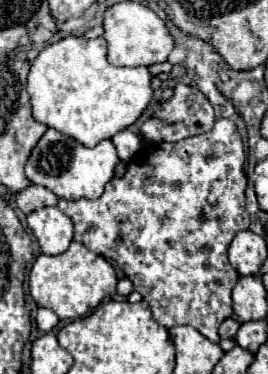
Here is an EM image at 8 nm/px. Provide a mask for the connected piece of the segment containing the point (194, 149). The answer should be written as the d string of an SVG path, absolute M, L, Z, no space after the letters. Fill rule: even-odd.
M217 119L213 129L207 131L207 133L201 133L201 135L195 135L195 137L187 137L183 141L177 141L177 143L157 143L157 145L149 145L149 147L143 147L127 165L127 171L123 177L115 177L107 183L105 187L105 193L99 197L99 199L79 199L79 201L65 201L65 199L59 199L57 207L73 221L73 227L75 227L75 235L73 239L83 243L89 251L109 259L109 261L115 261L121 271L133 281L135 285L135 291L139 291L143 295L143 301L147 301L151 313L153 313L153 319L171 329L175 325L191 325L193 329L197 329L201 335L205 335L209 341L213 343L219 343L219 335L217 335L217 329L219 325L231 317L233 309L231 309L231 291L233 291L233 285L237 283L239 275L237 271L231 267L229 259L227 259L227 247L229 243L233 241L233 237L243 231L243 229L249 229L249 213L245 209L245 187L247 187L247 177L243 173L243 163L245 163L245 149L243 149L243 141L239 137L239 131L235 127L235 123L231 119Z

